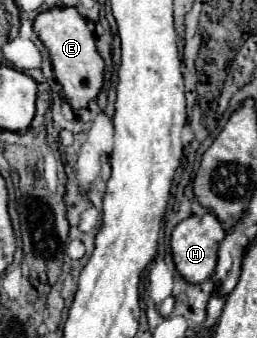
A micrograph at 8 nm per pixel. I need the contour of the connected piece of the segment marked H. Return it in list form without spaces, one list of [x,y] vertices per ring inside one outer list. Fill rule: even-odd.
[[[205,213],[203,217],[187,217],[181,223],[175,225],[171,231],[171,255],[173,263],[183,279],[189,279],[189,283],[201,283],[209,279],[217,265],[217,247],[219,241],[225,237],[225,229],[221,227],[219,219],[213,213]]]

